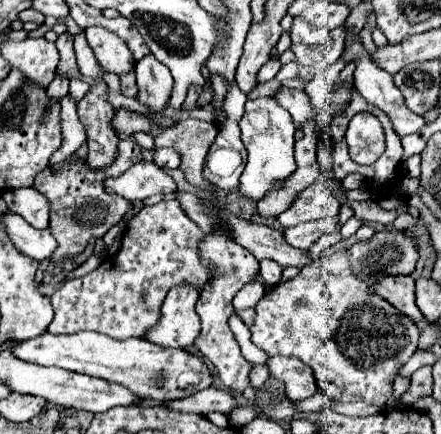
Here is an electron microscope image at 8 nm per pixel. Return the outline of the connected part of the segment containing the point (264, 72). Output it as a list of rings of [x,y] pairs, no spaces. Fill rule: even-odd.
[[[275,58],[269,60],[269,62],[259,70],[259,74],[257,74],[257,84],[263,84],[263,82],[275,78],[275,74],[279,72],[279,68],[281,68],[281,62],[279,62],[279,60],[275,60]]]

